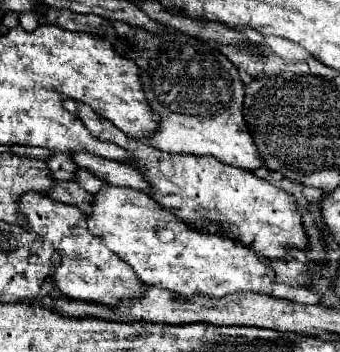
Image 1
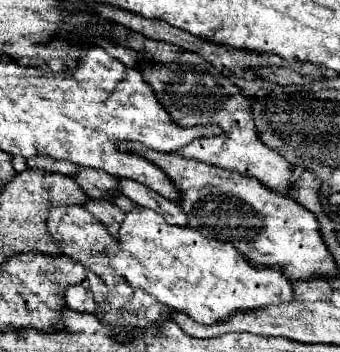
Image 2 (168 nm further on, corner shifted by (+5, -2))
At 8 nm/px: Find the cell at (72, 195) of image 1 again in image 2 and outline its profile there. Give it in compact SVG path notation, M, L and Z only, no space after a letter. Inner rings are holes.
M88 199L88 201L84 203L84 207L86 207L92 215L96 215L96 217L106 225L106 229L110 231L112 237L118 237L120 225L122 225L122 221L124 221L124 211L122 211L122 209L118 209L116 205L108 203L108 201L104 201L104 199Z

